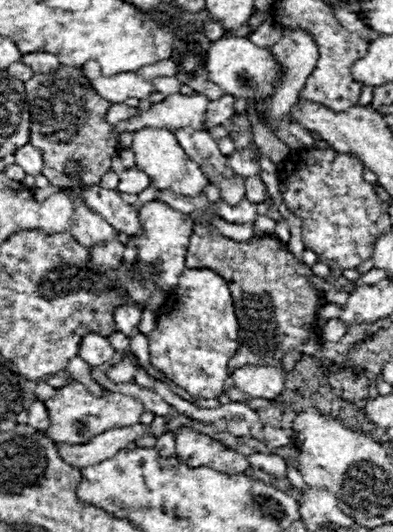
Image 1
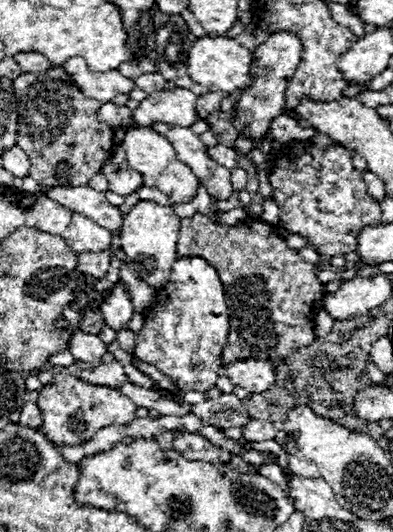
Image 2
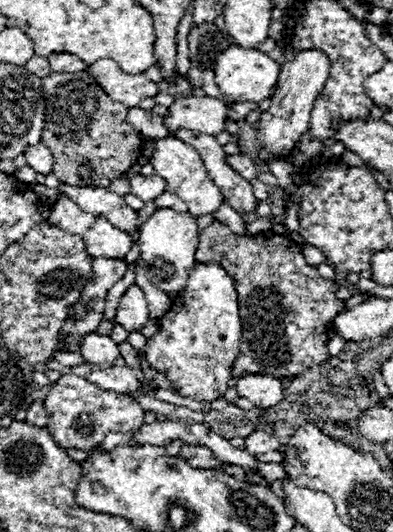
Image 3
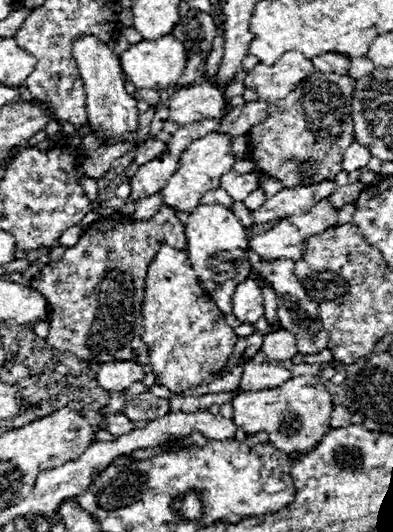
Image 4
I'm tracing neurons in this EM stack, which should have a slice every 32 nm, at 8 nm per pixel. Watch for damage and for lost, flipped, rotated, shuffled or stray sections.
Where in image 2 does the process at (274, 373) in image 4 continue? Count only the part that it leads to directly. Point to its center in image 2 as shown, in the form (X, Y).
(112, 374)

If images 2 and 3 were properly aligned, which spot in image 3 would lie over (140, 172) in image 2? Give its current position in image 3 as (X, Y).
(163, 178)

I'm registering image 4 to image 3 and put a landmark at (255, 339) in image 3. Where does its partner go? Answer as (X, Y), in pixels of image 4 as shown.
(125, 323)

